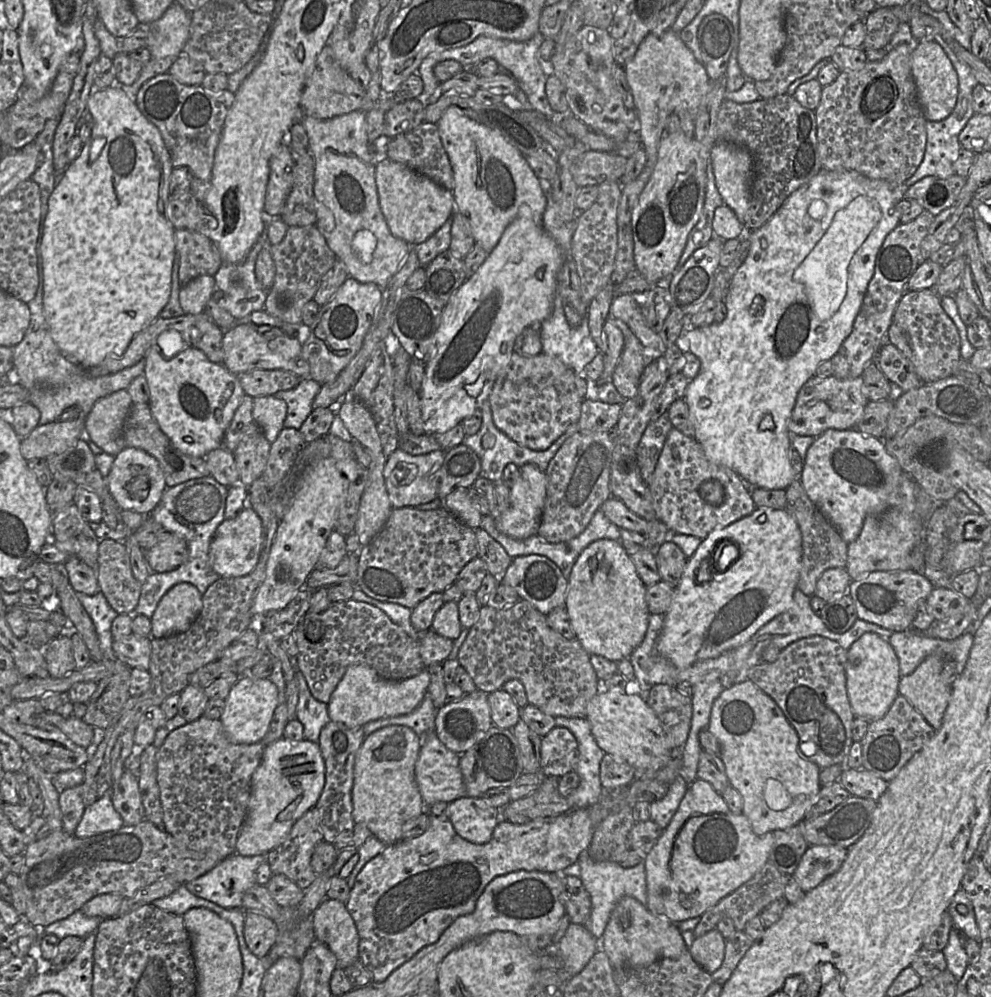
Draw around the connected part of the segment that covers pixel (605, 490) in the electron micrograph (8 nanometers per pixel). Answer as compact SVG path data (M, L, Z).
M575 432L565 440L545 471L546 498L537 535L549 543L578 536L602 503L611 497L610 473L614 437L610 432Z

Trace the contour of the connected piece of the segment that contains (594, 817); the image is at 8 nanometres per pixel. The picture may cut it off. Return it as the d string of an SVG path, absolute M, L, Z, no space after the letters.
M628 786L604 791L599 801L589 807L536 818L525 824L501 820L491 840L484 844L474 844L459 836L446 815L431 816L430 824L422 835L386 845L359 872L345 903L359 936L359 959L371 973L372 981L384 981L423 947L435 943L456 918L471 914L477 899L495 877L518 870L570 874L579 855L589 848L598 824L609 814L628 805Z

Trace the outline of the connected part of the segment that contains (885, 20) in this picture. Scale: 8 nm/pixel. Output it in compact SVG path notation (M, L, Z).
M875 8L864 18L866 36L862 45L865 51L879 50L885 47L896 32L900 20L891 8Z

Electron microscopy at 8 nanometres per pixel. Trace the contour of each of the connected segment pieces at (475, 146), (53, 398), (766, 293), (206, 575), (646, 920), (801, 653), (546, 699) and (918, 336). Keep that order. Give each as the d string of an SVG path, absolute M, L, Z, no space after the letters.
M458 107L447 108L437 127L453 170L456 209L468 219L475 243L491 253L523 204L531 209L534 223L543 226L547 198L539 178L514 145L499 131L469 118Z
M43 283L38 284L35 297L27 304L30 310L30 324L22 341L13 347L14 379L28 391L28 402L40 411L38 425L42 426L56 421L65 409L76 405L80 408L79 417L87 417L95 402L118 390L127 389L130 383L139 375L144 374L146 357L140 359L135 365L124 368L116 373L92 377L88 369L80 364L72 363L60 350L50 333L43 311Z
M821 170L806 184L794 191L757 230L747 231L750 241L748 255L729 282L724 304L726 318L720 323L691 328L685 323L682 337L687 340L687 351L697 356L701 362L698 375L692 379L683 397L689 408L689 418L694 427L693 438L701 445L707 459L717 465L736 472L751 488L786 489L798 479L790 461L792 435L788 431L788 421L795 406L800 388L813 376L819 364L831 360L843 341L852 331L854 320L861 308L868 284L874 274L876 255L887 234L900 223L900 201L908 187L892 187L885 180L870 179L855 170Z
M212 476L191 479L174 487L166 488L161 501L150 513L150 517L160 523L165 531L176 534L187 542L188 560L170 572L158 573L150 571L142 584L135 615L144 615L151 620L162 597L175 585L190 583L201 595L220 577L213 570L209 550L217 527L224 521L228 487L217 482Z
M624 896L610 914L600 940L600 949L607 954L613 968L639 968L661 958L677 959L688 948L676 924L653 915L635 898Z
M812 636L791 643L780 652L776 661L762 662L748 672L747 679L775 701L795 729L799 738L799 748L800 743L808 741L816 744L815 754L807 759L821 769L835 764L845 765L853 743L851 724L855 715L851 709L846 688L846 660L847 650L837 642L822 636Z
M525 600L503 610L482 606L477 621L471 626L457 658L479 691L486 693L502 688L511 679L519 680L526 691L528 703L552 717L586 718L589 701L599 690L599 679L590 662L590 655L577 639L568 640L552 630L546 615Z
M934 289L903 294L887 331L886 342L894 345L911 362L923 384L952 376L961 359L958 330L943 310L941 297Z

